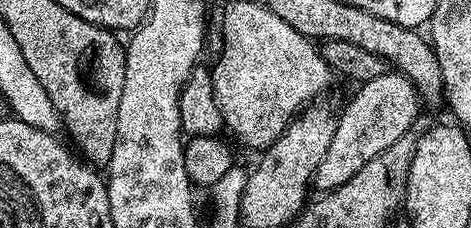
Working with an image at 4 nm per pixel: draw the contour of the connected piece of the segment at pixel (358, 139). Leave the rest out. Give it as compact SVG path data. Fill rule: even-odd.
M388 71L360 84L355 98L338 114L335 123L333 143L325 151L325 159L317 167L313 178L314 188L319 191L330 191L349 183L369 159L381 155L401 135L405 135L414 126L415 118L420 116L421 98L415 84L398 71Z

